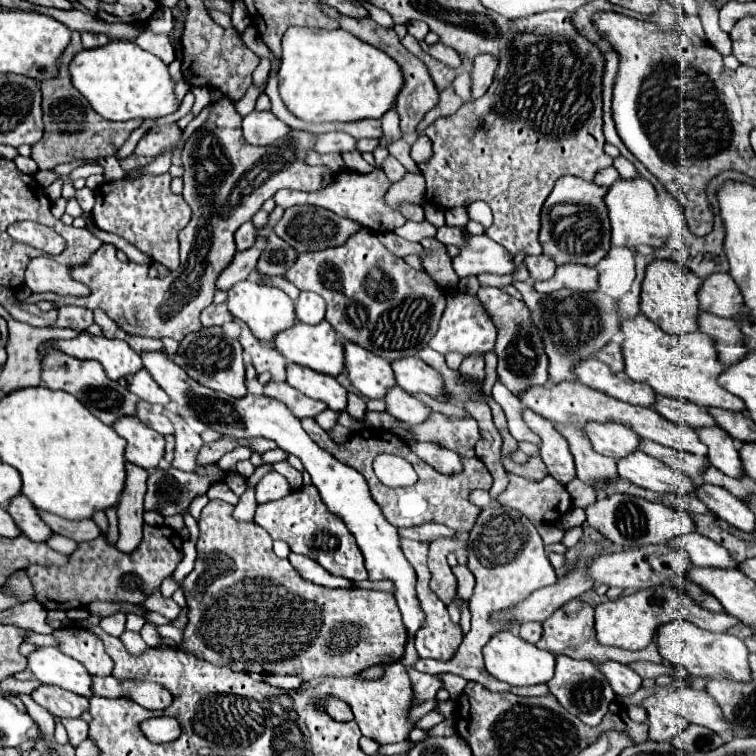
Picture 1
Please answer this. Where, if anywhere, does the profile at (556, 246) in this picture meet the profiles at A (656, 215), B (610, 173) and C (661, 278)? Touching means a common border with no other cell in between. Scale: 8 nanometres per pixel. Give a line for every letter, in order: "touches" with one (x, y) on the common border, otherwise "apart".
A: touches (608, 216)
B: touches (601, 184)
C: apart

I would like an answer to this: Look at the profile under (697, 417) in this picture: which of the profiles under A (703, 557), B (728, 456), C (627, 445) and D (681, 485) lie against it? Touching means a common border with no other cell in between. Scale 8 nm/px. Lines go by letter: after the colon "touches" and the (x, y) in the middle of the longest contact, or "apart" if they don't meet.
A: apart
B: touches (705, 427)
C: apart
D: apart

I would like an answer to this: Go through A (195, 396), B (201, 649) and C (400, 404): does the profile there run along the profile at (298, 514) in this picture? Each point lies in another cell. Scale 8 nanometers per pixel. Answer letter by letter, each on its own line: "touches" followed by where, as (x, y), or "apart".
A: touches (346, 526)
B: touches (263, 528)
C: apart

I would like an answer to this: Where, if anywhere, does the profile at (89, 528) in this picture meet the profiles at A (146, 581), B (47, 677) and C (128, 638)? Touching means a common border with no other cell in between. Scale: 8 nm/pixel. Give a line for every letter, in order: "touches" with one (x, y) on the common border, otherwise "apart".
A: touches (91, 540)
B: apart
C: apart

